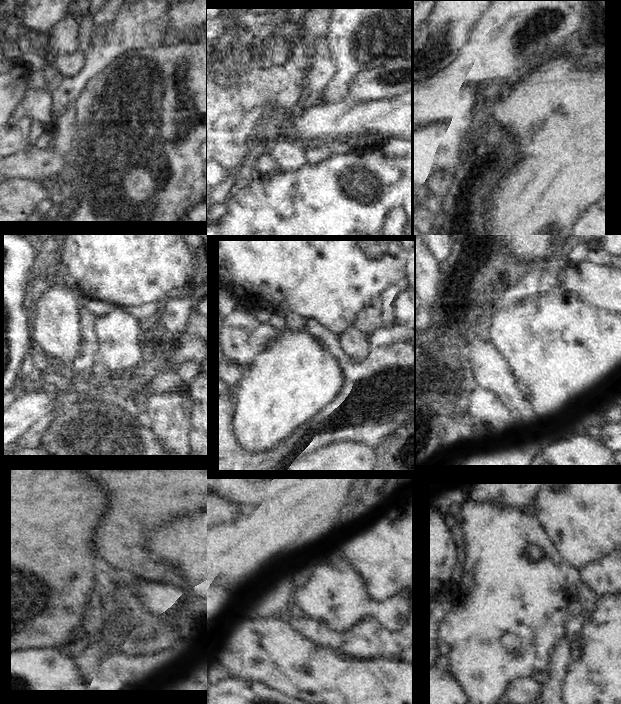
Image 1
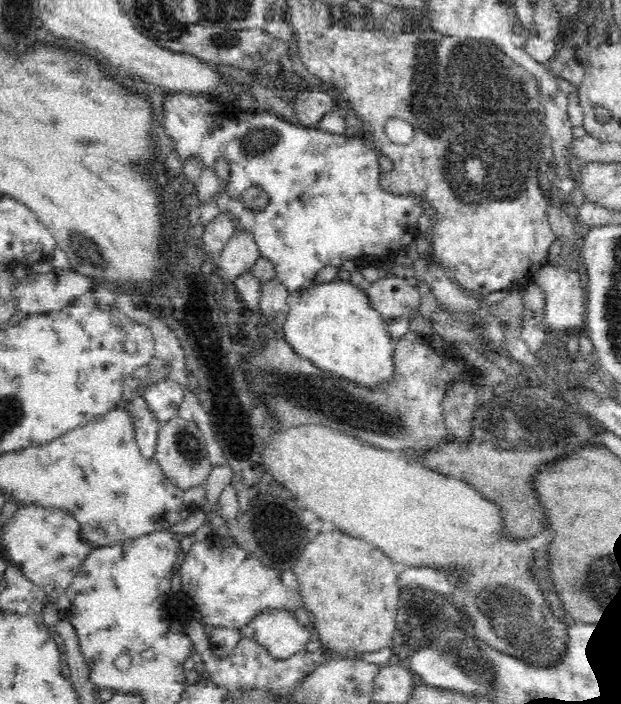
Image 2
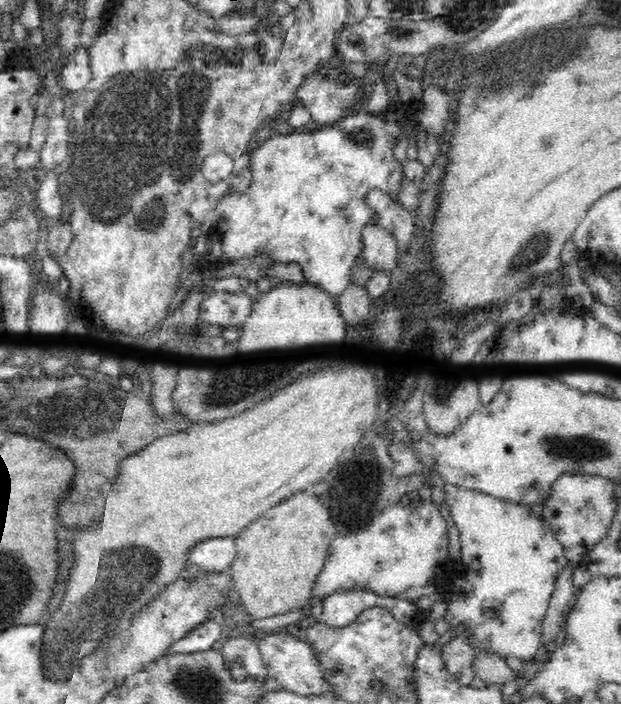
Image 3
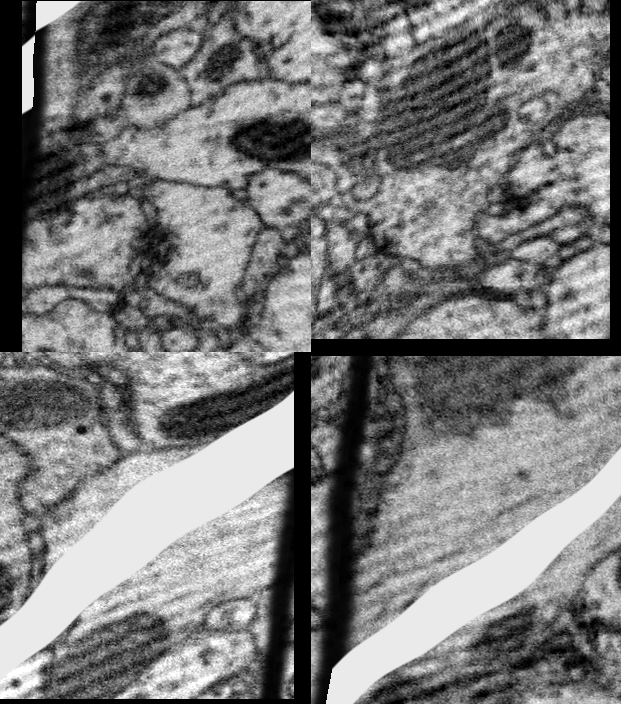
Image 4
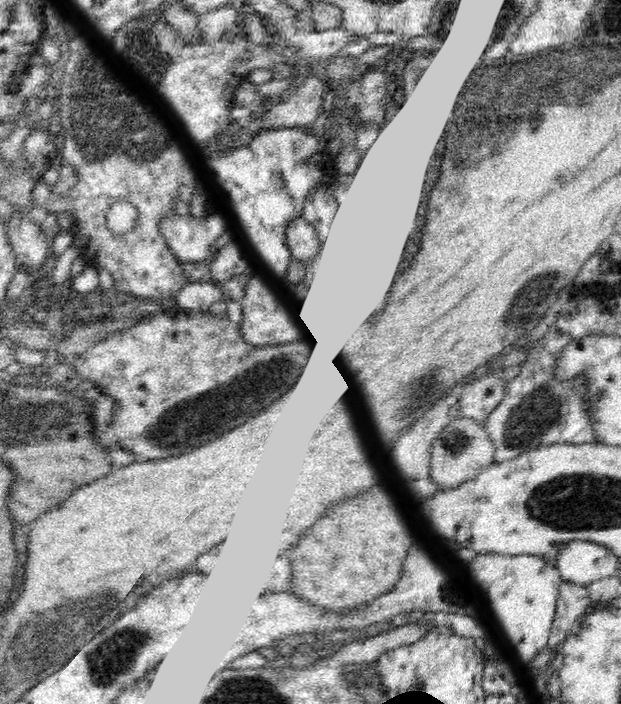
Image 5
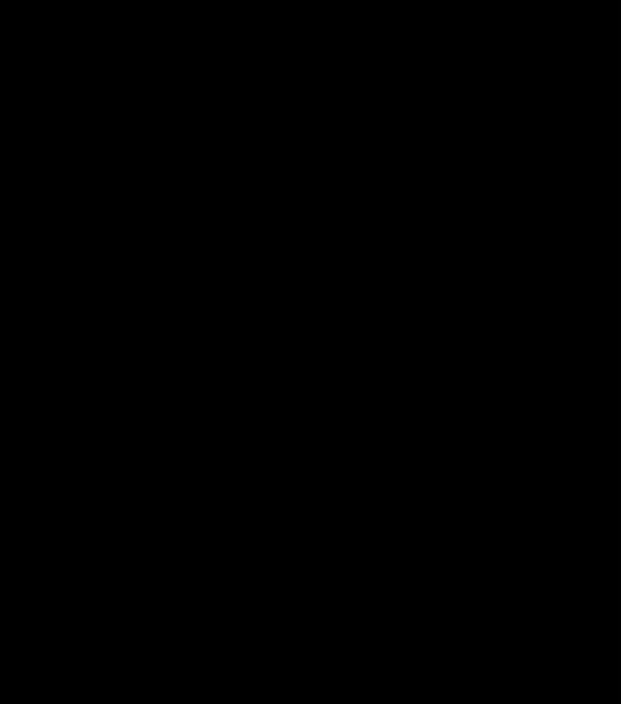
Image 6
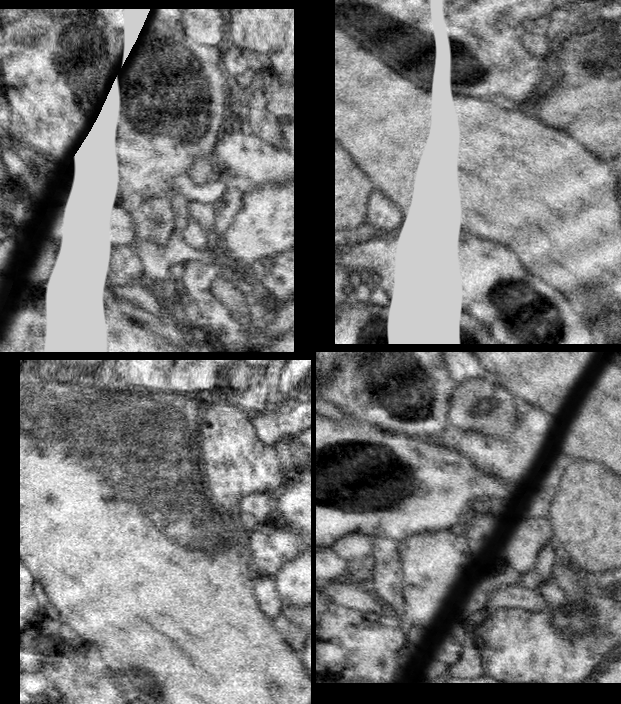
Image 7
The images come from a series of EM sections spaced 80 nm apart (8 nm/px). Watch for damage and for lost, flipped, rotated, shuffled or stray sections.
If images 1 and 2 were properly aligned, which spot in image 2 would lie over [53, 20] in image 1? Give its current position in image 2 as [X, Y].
[557, 10]

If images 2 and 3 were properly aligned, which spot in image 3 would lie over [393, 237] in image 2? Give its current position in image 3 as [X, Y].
[230, 244]

